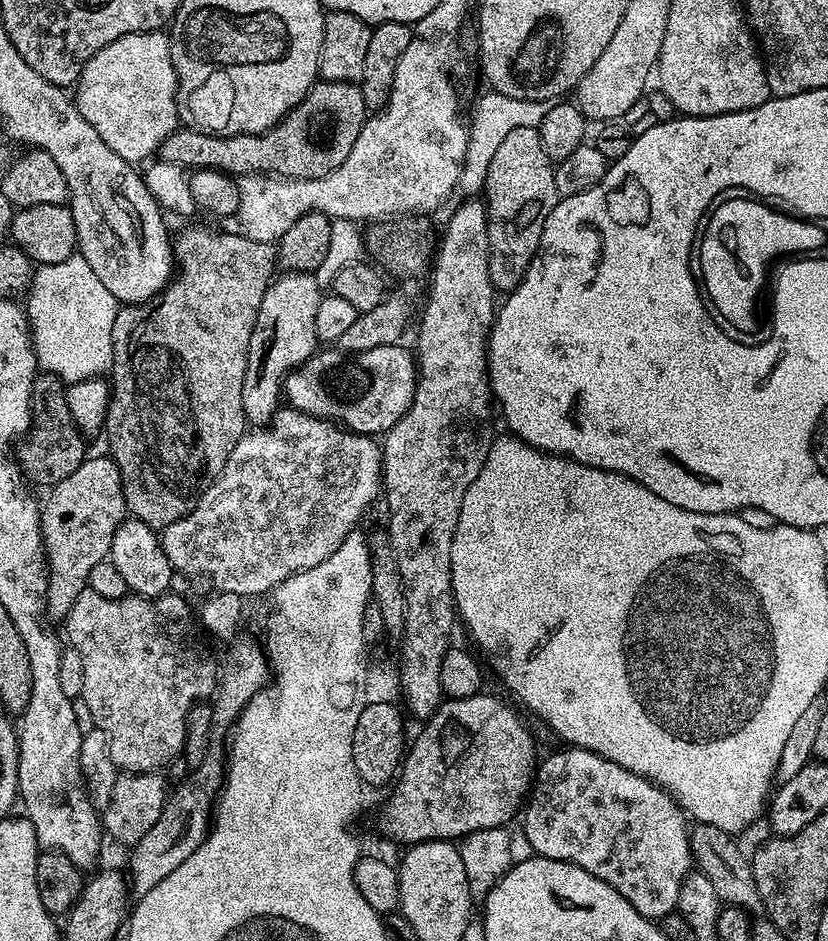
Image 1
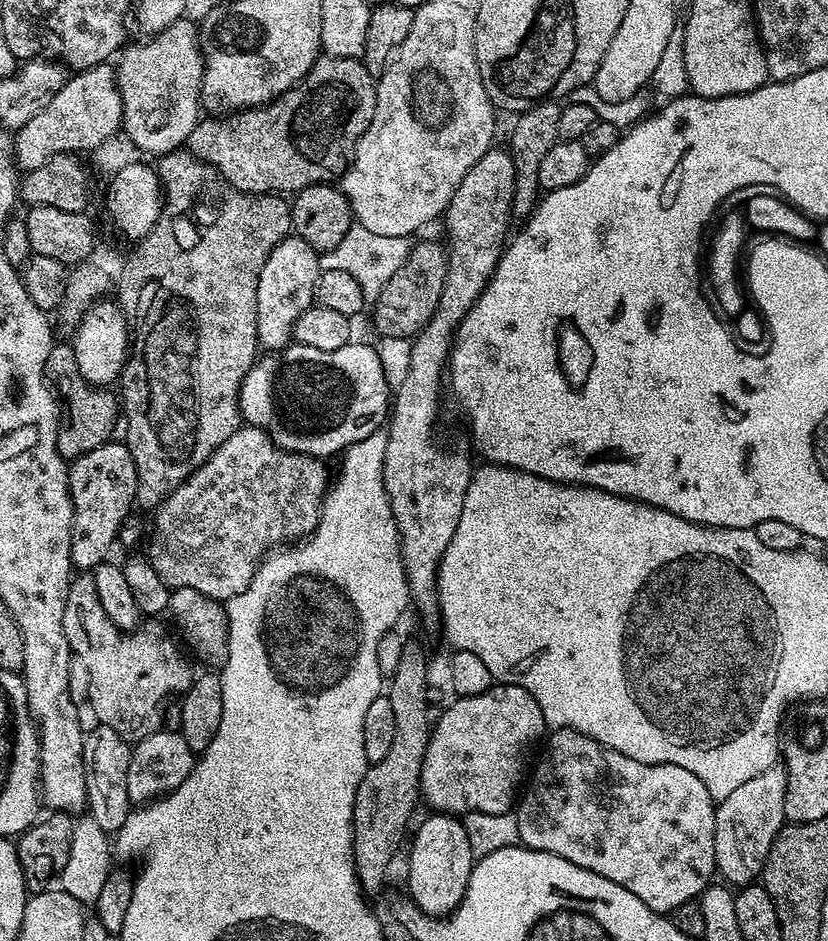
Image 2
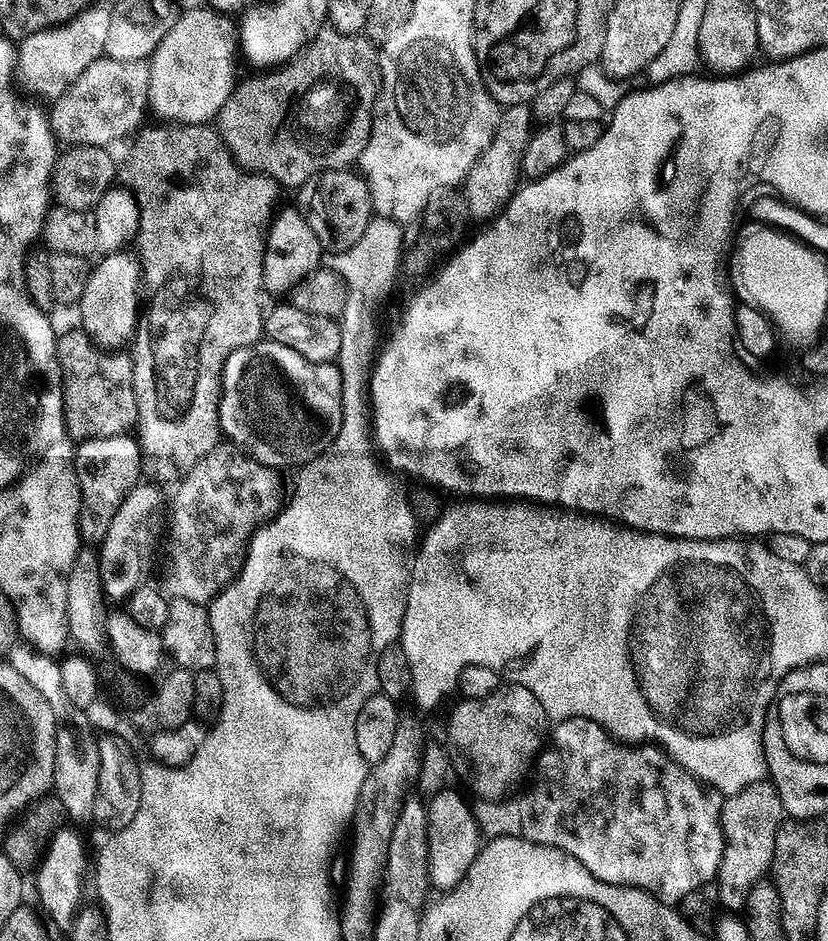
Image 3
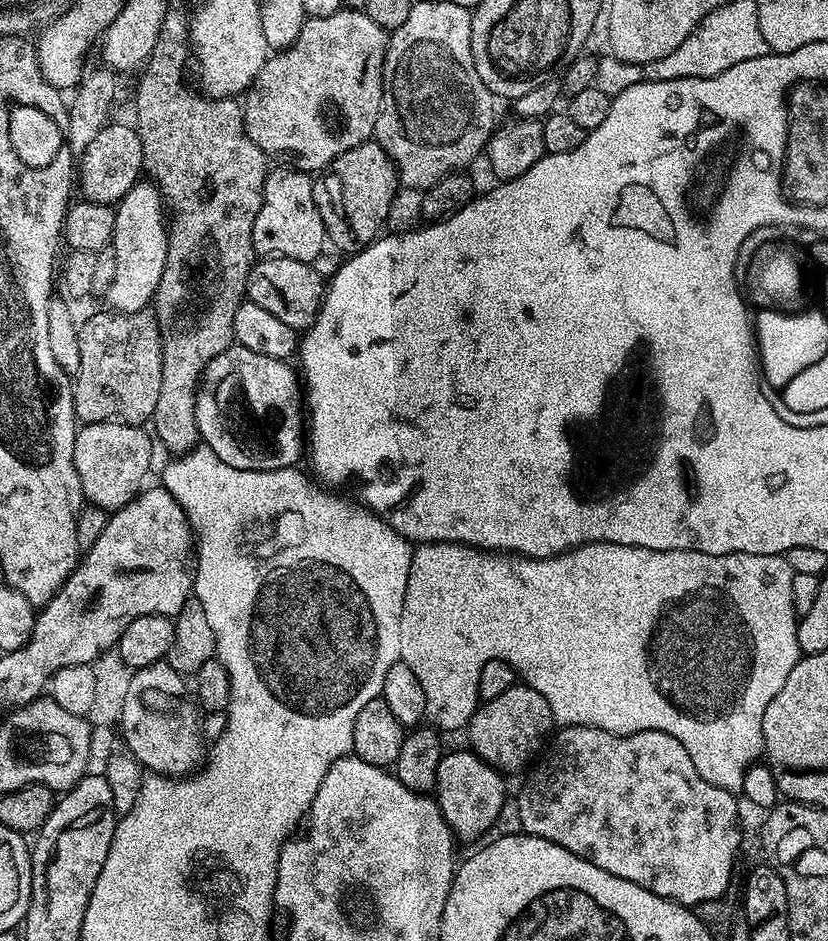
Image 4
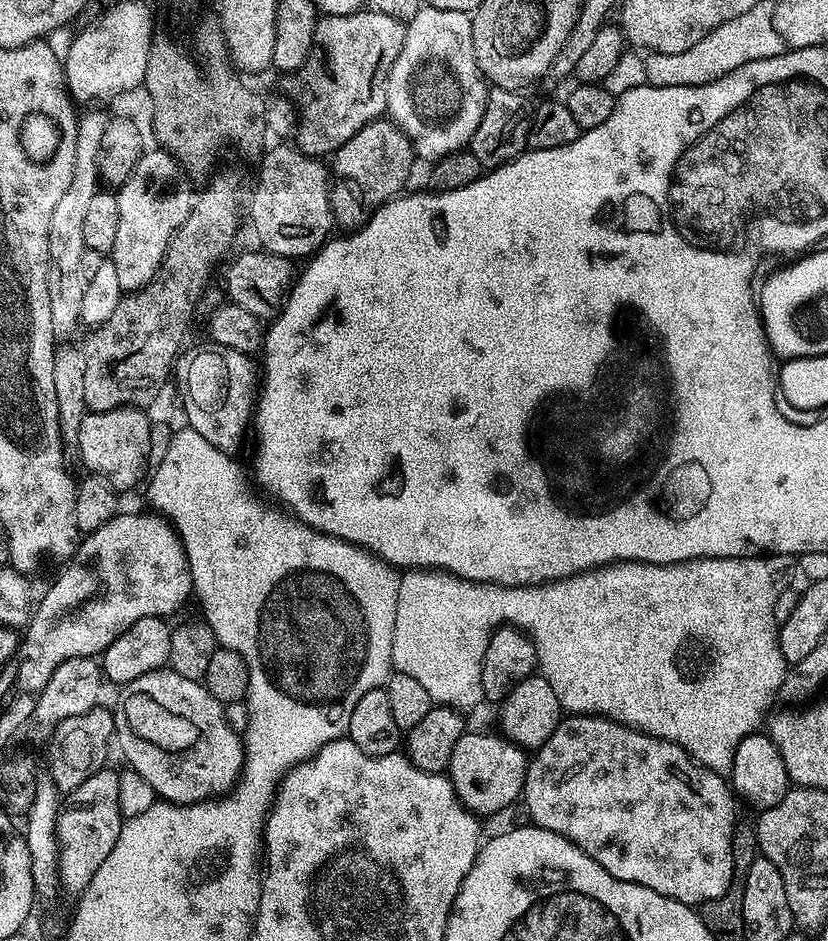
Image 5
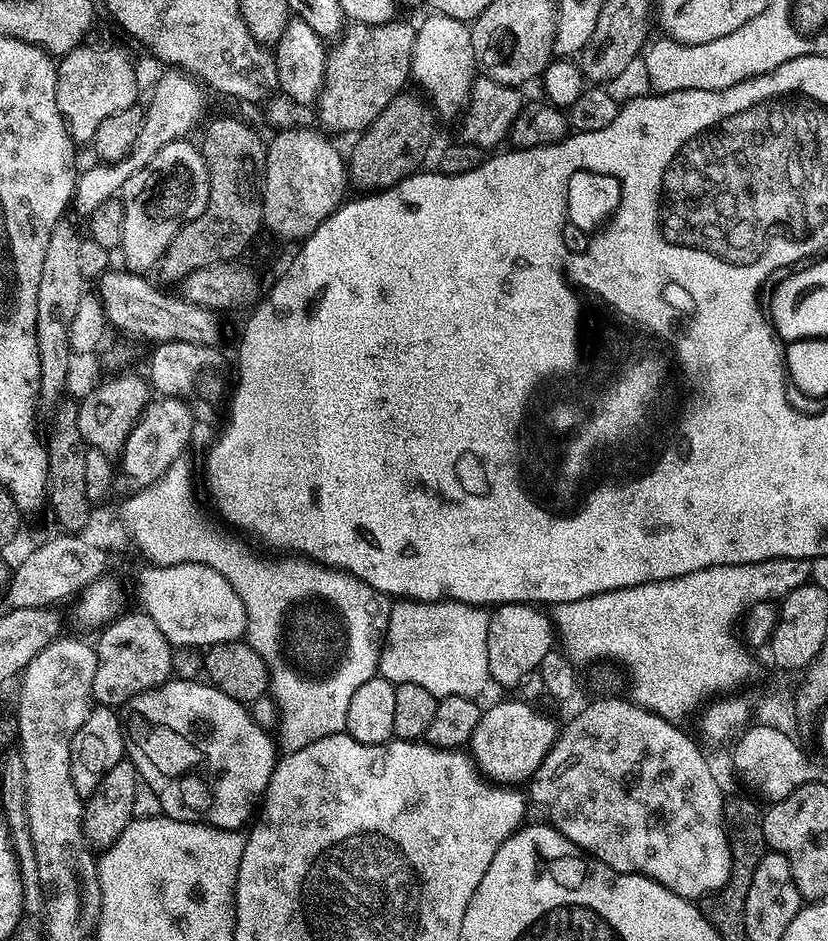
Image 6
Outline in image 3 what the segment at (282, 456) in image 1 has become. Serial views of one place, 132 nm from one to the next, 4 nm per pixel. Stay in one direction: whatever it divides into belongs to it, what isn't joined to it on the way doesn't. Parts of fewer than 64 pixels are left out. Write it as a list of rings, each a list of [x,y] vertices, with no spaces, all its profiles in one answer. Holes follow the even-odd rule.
[[[217,446],[182,477],[175,485],[176,497],[170,500],[170,523],[166,528],[168,556],[172,561],[164,572],[162,588],[169,597],[186,598],[186,602],[207,606],[223,588],[236,579],[252,533],[282,507],[280,476],[277,469],[259,464],[233,446]]]

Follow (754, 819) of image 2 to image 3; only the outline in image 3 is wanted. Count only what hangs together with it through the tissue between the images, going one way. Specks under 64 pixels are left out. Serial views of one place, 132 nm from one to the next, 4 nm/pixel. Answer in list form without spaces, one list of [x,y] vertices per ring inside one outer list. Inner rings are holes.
[[[770,782],[752,784],[736,796],[723,801],[720,820],[724,830],[724,857],[716,871],[716,887],[721,907],[732,914],[747,909],[750,892],[760,880],[771,873],[774,858],[774,838],[786,813]]]

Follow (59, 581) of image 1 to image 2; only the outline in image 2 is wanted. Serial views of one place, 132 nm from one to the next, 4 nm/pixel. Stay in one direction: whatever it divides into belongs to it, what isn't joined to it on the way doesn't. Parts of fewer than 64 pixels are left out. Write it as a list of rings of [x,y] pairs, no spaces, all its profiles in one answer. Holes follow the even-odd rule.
[[[109,442],[98,446],[98,450],[90,450],[90,454],[82,454],[77,460],[71,461],[68,469],[68,489],[72,499],[72,541],[70,554],[72,566],[76,570],[95,570],[97,566],[105,563],[112,552],[112,543],[118,540],[125,527],[128,515],[136,504],[136,487],[138,474],[134,466],[134,458],[130,454],[127,443]]]

